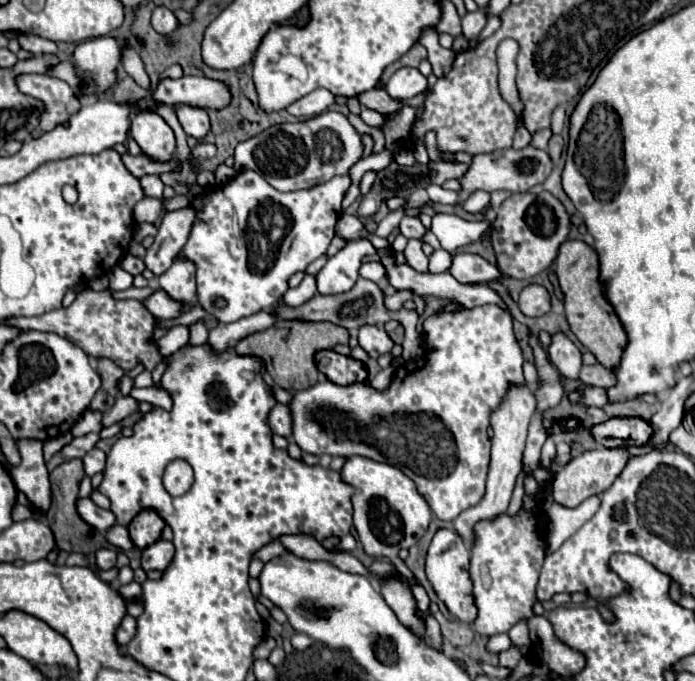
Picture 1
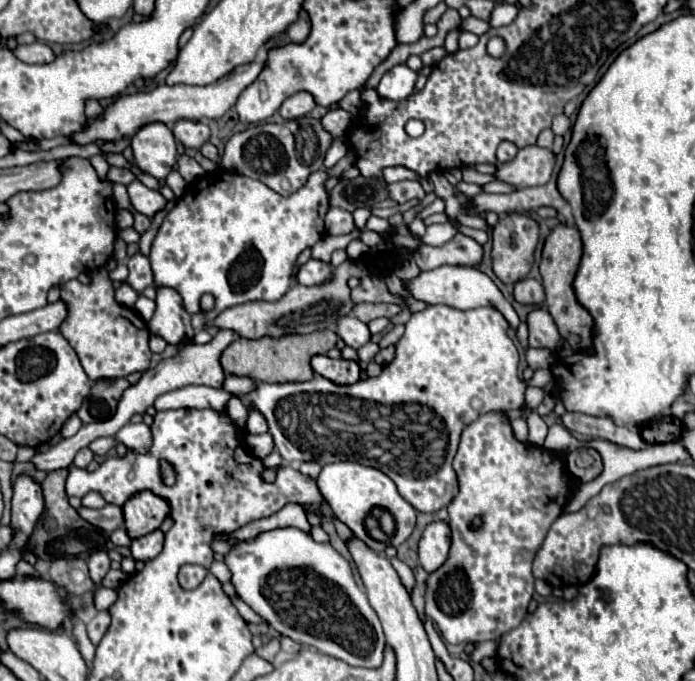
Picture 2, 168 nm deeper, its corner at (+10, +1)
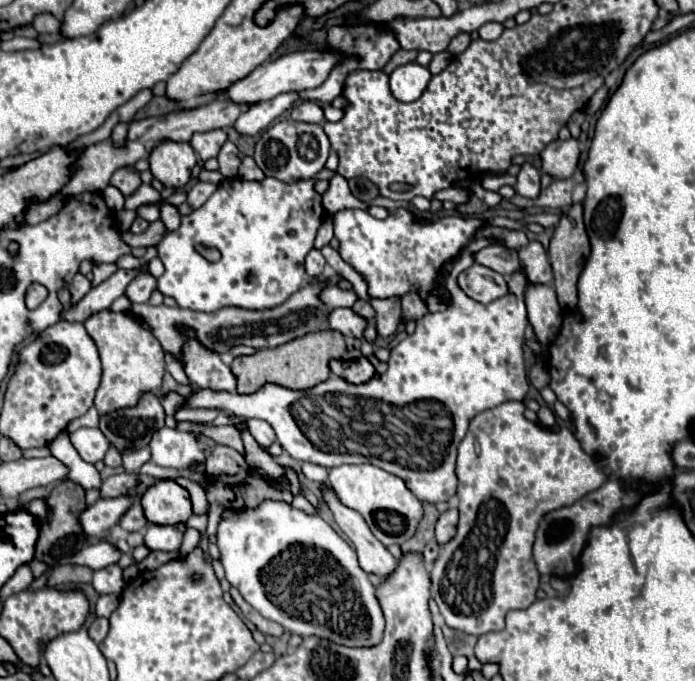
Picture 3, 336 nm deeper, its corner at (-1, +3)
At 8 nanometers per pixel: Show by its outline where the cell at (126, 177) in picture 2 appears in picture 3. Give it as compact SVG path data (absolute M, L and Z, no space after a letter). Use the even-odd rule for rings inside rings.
M122 167L122 169L118 169L114 175L112 175L112 179L110 179L110 185L114 185L114 187L118 187L126 197L130 195L130 193L134 193L138 187L140 187L140 173L134 169L134 167Z

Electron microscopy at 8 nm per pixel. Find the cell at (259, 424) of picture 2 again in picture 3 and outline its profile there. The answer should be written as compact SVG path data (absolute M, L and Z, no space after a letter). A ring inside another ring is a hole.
M244 419L248 423L248 429L250 429L250 435L258 441L258 445L262 447L268 447L270 443L276 441L276 435L274 435L274 429L268 421L260 421L260 419Z

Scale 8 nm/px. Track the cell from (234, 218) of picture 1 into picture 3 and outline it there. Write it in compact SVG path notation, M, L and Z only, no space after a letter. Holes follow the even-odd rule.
M240 177L224 179L214 195L198 209L182 217L176 231L168 233L158 243L158 257L162 259L166 271L158 279L158 291L162 295L174 297L178 307L212 313L222 307L244 307L244 309L268 309L284 303L292 293L296 293L304 283L304 259L314 247L316 233L324 223L326 209L322 205L322 195L314 189L316 179L306 179L298 183L282 183L272 177L262 181L246 181ZM196 243L206 247L216 247L222 257L216 263L206 261L198 251Z

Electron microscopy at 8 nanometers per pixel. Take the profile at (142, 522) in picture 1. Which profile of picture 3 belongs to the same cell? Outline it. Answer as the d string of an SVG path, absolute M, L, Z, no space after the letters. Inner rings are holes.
M170 479L148 487L148 491L140 497L140 503L146 521L154 525L186 523L186 519L192 515L188 491Z

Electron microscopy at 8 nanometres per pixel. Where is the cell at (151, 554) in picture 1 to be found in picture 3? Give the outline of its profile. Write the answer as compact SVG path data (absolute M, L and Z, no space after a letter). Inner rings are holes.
M148 525L144 535L144 545L150 551L178 551L182 545L182 535L186 525Z

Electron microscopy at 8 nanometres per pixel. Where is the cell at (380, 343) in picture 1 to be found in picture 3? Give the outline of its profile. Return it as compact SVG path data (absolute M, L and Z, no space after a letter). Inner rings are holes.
M334 309L330 313L330 327L340 331L348 339L362 339L368 321L354 313L352 309Z

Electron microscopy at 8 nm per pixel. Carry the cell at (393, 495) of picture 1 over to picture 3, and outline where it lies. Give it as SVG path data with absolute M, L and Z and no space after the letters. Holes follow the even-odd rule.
M370 463L334 467L328 475L328 485L332 487L342 505L358 511L364 517L376 539L386 547L412 539L424 515L422 503L408 491L406 483L400 477Z

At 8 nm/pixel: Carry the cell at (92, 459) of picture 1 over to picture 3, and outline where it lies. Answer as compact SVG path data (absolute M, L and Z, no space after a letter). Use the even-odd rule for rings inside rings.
M78 429L70 435L70 441L86 463L100 461L110 445L100 429Z

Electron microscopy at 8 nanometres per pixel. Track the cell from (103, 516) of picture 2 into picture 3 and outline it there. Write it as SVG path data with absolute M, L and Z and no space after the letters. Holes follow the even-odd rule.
M138 501L132 503L132 507L130 507L130 509L120 517L120 521L118 521L118 525L120 525L122 529L126 529L126 531L140 531L146 523L148 523L148 521L146 521L144 511L140 509L140 503L138 503Z

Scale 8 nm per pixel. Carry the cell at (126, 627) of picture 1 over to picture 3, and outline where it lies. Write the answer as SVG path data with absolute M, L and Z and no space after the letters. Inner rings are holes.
M96 617L94 623L92 623L90 629L88 629L90 637L92 637L96 643L100 643L100 641L106 637L106 633L108 633L108 625L110 625L110 621L108 621L106 617Z

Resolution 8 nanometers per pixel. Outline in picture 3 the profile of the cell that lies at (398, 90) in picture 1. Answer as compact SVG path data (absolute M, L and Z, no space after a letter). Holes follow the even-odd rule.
M406 63L394 69L394 73L390 75L390 91L398 101L416 101L424 93L430 77L432 75L428 67L422 67L418 63Z

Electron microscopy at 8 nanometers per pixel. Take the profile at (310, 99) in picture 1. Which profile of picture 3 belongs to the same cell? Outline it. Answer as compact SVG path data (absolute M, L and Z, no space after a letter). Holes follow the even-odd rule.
M300 101L292 107L292 119L294 121L306 121L306 123L324 123L322 107L314 101Z

